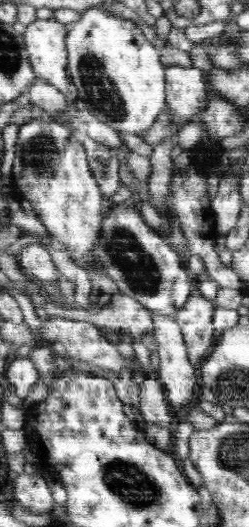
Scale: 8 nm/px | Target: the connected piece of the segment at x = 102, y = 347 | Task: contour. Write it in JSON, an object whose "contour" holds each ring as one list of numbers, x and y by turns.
{"contour":[[47,317,47,320,42,321,41,339,44,344,52,344,58,341,64,345,66,353,70,359,76,362,84,362,88,365,94,365,104,371,112,371,120,374,122,369,127,367,129,361,120,355,117,345,104,338,100,328,94,324,86,323,85,321,77,321,70,319,62,319,59,317]]}

